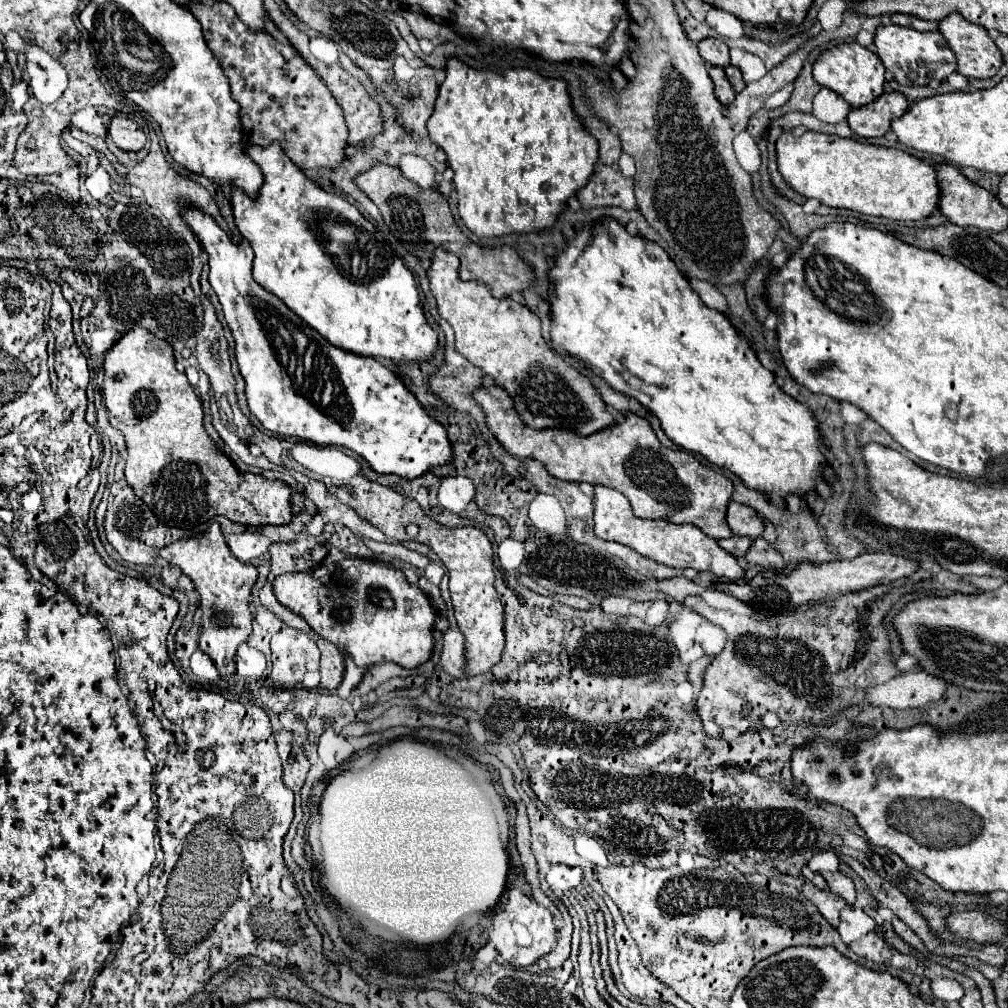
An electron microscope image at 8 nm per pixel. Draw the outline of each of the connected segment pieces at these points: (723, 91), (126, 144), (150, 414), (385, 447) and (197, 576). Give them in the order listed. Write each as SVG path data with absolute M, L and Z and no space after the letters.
M710 66L708 72L710 72L710 78L712 78L712 82L714 82L714 94L716 94L716 98L718 98L722 104L730 104L730 102L734 102L736 92L732 90L730 82L726 80L724 70L718 68L718 66Z
M114 116L110 126L108 126L108 138L122 150L132 150L138 152L144 148L146 144L146 134L144 130L128 118L122 116Z
M134 328L122 336L106 354L104 354L104 386L102 386L106 410L110 414L110 424L124 434L126 440L126 480L132 486L134 494L152 508L154 516L166 526L180 526L186 530L196 524L208 522L212 516L226 516L232 522L244 526L266 526L276 524L284 526L292 520L290 512L290 486L280 480L268 480L260 474L242 474L234 464L224 456L214 440L206 434L202 422L202 400L188 384L186 376L180 374L174 366L172 346L154 340L144 328Z
M180 204L180 216L200 240L204 252L208 252L208 280L218 294L226 324L236 342L236 360L240 374L246 380L248 406L266 430L310 440L320 446L348 448L368 460L372 470L380 474L398 474L402 478L418 478L428 472L430 466L450 462L452 450L446 430L422 410L414 394L406 390L388 366L370 356L354 356L354 352L332 346L314 328L302 322L280 298L256 284L252 278L252 248L248 244L232 244L228 234L210 214L194 208L192 204Z
M214 522L210 530L192 538L180 538L170 546L160 550L160 556L170 564L176 564L196 586L200 594L202 608L202 632L200 632L200 650L208 654L218 668L220 676L232 676L236 672L234 654L240 642L246 642L252 632L252 614L248 610L250 604L250 588L256 582L258 570L252 564L242 564L236 560L226 546L220 524Z

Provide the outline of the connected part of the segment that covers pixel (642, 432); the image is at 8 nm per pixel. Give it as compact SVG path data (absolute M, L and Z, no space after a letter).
M480 386L470 396L484 410L490 432L510 456L520 460L534 458L560 480L584 480L610 486L630 500L638 518L664 518L674 524L692 524L714 540L732 536L726 524L726 508L734 492L732 480L688 452L664 448L642 416L624 412L620 422L590 436L580 436L570 428L526 428L518 422L520 418L512 408L512 400L500 386Z

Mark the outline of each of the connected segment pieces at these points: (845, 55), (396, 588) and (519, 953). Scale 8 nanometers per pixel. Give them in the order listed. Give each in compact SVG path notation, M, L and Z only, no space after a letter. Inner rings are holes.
M844 42L830 50L824 50L814 60L812 76L820 86L834 90L838 96L842 96L854 108L872 102L874 98L878 98L884 92L884 66L882 66L880 58L872 50L868 50L856 42Z
M344 558L336 564L320 564L316 570L310 572L276 576L274 594L278 602L282 602L290 612L304 618L310 624L310 628L314 628L316 634L348 652L356 662L356 666L360 668L374 666L378 662L396 662L402 668L416 668L430 658L434 612L428 602L428 596L420 588L410 586L402 570L372 560ZM346 582L354 582L354 588L340 596L338 590L346 588L348 586Z
M522 890L508 892L506 908L494 916L488 936L494 948L498 950L498 954L514 968L526 968L538 962L542 956L552 952L556 946L556 926L554 926L552 914L546 908L538 906Z

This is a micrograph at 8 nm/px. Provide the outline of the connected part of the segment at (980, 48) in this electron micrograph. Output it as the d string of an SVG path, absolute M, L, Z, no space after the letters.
M948 14L942 22L938 22L938 32L946 38L950 50L956 56L956 70L968 78L990 78L1002 66L1002 54L998 46L988 36L988 32L976 24L968 24L960 14Z

